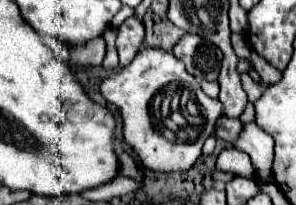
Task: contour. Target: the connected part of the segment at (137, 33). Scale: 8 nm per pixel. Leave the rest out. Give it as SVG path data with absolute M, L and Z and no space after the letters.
M136 17L126 19L118 27L118 37L116 37L120 67L126 67L128 61L136 57L136 51L140 51L142 43L144 43L144 25Z

